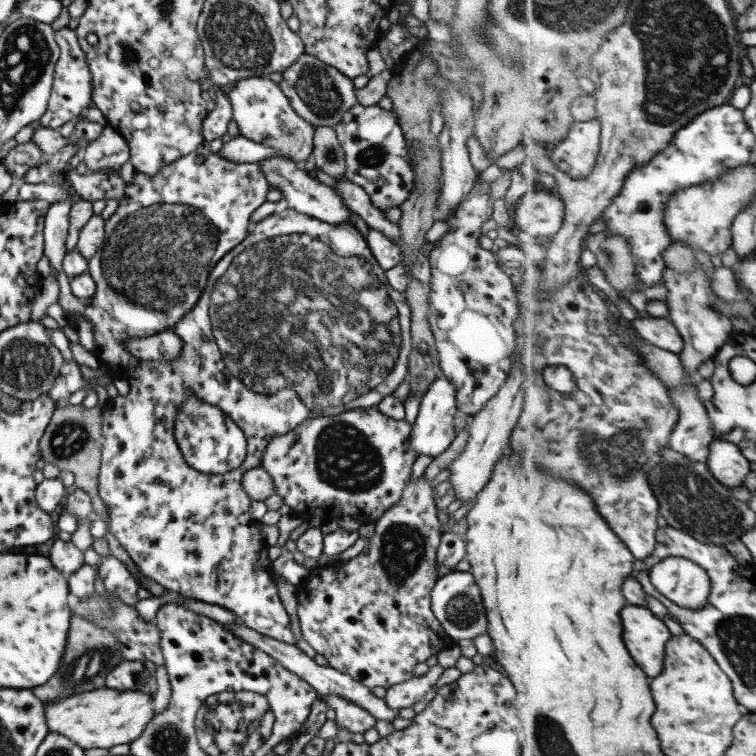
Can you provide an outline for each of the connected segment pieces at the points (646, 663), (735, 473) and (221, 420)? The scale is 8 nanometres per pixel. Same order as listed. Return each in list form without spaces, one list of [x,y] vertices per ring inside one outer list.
[[[627,605],[621,616],[625,620],[625,644],[629,644],[629,652],[633,652],[637,664],[655,678],[663,674],[665,646],[673,634],[651,610],[648,606]]]
[[[719,438],[713,440],[712,454],[706,462],[711,473],[730,488],[743,487],[743,478],[753,471],[753,464],[737,444]]]
[[[189,394],[181,403],[173,425],[173,437],[185,463],[205,474],[223,474],[237,468],[246,455],[246,440],[242,430],[225,413],[193,394]]]

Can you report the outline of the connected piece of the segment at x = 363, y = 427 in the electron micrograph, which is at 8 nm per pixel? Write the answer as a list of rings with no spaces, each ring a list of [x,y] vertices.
[[[375,407],[369,408],[353,408],[347,412],[341,412],[340,415],[321,415],[314,418],[303,420],[293,430],[285,432],[283,436],[277,436],[269,440],[269,444],[265,446],[263,456],[261,456],[260,466],[267,471],[267,474],[273,481],[273,494],[279,495],[283,499],[283,503],[287,504],[291,510],[295,510],[295,514],[307,514],[307,520],[311,516],[317,514],[317,518],[322,522],[333,522],[341,516],[350,516],[360,524],[366,522],[374,522],[381,516],[387,508],[391,508],[393,504],[397,504],[397,500],[401,498],[401,492],[408,482],[409,474],[411,472],[411,464],[417,457],[413,448],[409,446],[409,435],[411,426],[403,419],[402,421],[395,421],[393,418],[388,418],[385,414],[378,412]]]

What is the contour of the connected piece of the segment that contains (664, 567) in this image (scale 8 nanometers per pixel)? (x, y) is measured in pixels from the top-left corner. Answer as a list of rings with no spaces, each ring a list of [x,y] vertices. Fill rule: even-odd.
[[[667,557],[651,568],[649,578],[662,598],[672,600],[681,608],[700,609],[709,603],[712,589],[709,573],[699,563],[695,563],[689,558]]]

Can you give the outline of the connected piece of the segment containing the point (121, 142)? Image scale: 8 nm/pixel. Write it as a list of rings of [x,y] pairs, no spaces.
[[[108,124],[95,140],[83,144],[82,149],[82,162],[88,172],[112,168],[115,174],[119,174],[120,166],[129,160],[125,139]]]

